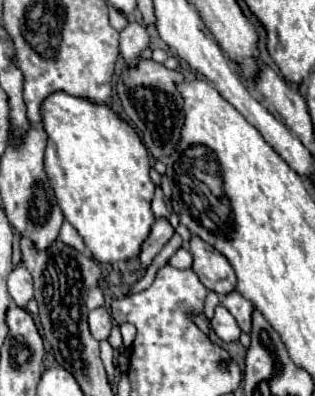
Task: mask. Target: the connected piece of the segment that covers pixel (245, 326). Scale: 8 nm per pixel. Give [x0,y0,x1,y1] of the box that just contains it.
[222,290,254,332]

